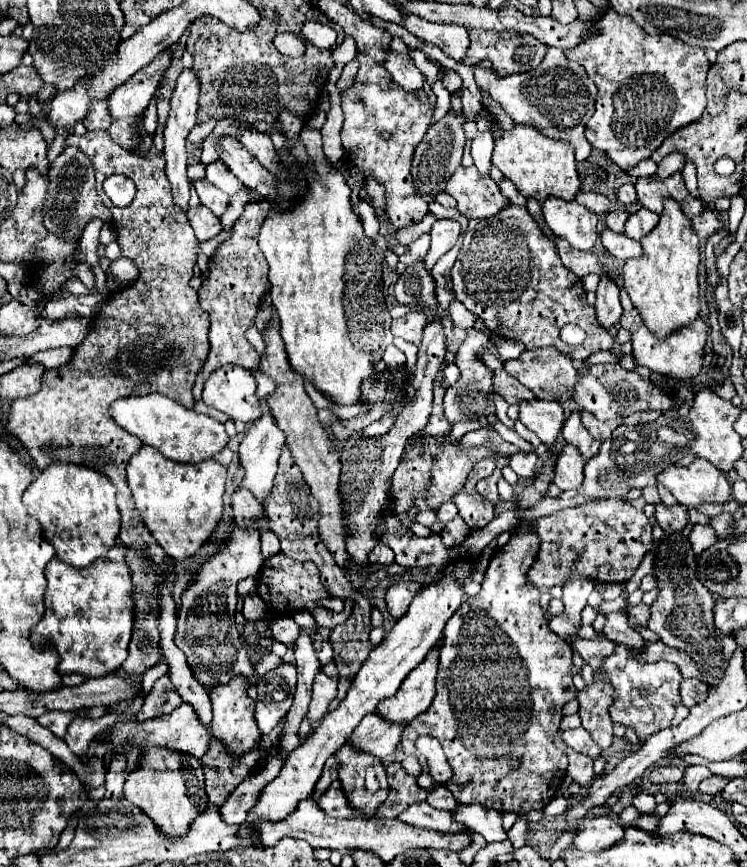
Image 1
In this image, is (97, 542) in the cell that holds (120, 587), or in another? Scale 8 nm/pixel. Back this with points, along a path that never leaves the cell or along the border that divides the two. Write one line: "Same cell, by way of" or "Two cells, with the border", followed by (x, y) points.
Two cells, with the border (55, 556), (58, 559), (65, 560), (72, 567), (83, 569), (94, 563), (95, 560), (105, 558), (108, 551), (119, 540)

